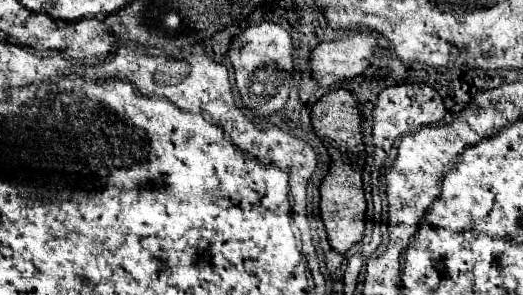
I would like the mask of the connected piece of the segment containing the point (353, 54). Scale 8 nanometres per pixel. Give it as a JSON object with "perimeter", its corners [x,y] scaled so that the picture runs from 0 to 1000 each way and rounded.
{"perimeter":[[[677,112],[669,125],[612,146],[593,180],[597,261],[616,295],[639,295],[658,268],[692,254],[715,186],[719,132],[700,112]]]}

